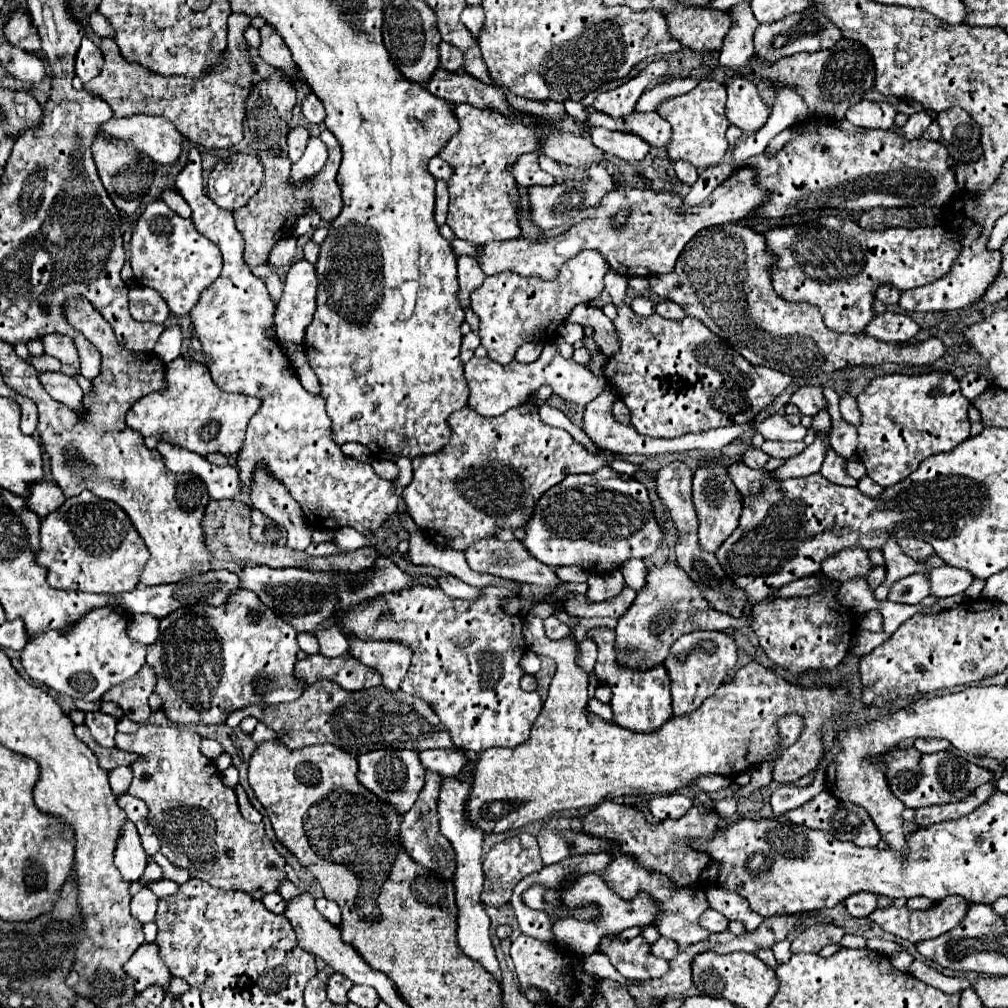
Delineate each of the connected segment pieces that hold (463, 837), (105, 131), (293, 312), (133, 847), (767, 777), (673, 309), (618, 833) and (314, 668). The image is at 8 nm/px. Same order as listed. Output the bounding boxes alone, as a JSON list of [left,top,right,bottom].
[[437,778,501,982],[99,116,183,164],[275,260,317,346],[115,822,149,882],[735,760,773,798],[655,300,685,320],[581,800,719,886],[295,652,381,692]]

